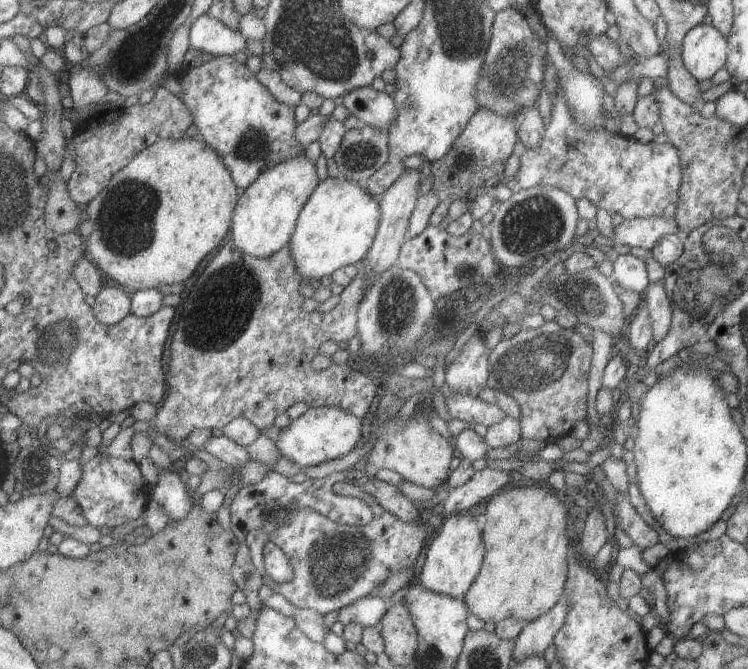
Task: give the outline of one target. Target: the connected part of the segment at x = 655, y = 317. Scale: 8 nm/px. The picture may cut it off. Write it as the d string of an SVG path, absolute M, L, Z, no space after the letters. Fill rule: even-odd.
M651 282L645 288L645 294L641 296L647 304L647 314L651 322L652 344L663 340L671 326L671 304L664 290L664 284Z

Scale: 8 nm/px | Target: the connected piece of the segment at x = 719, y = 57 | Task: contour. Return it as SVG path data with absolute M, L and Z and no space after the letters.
M697 24L681 42L681 59L689 75L699 83L726 65L728 45L712 25Z

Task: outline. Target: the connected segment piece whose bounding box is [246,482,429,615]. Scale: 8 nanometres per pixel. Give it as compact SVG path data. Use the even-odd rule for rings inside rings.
M337 482L333 488L339 495L361 498L374 511L374 520L364 526L343 525L338 520L326 518L315 508L303 508L297 516L278 524L275 532L255 528L248 533L247 543L251 548L252 560L257 566L265 585L273 593L285 596L297 608L315 610L326 615L334 610L341 611L357 600L373 594L385 580L412 567L421 556L427 540L424 521L429 512L420 514L419 522L404 522L386 510L373 494L351 482ZM269 542L277 544L290 559L295 570L295 580L290 583L275 582L265 568L265 548Z

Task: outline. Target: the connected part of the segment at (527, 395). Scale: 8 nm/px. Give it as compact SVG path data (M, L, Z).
M551 320L539 328L521 329L511 338L503 339L492 349L489 362L489 387L513 396L521 408L519 420L521 439L555 441L586 418L587 379L592 346L573 329L567 330Z

